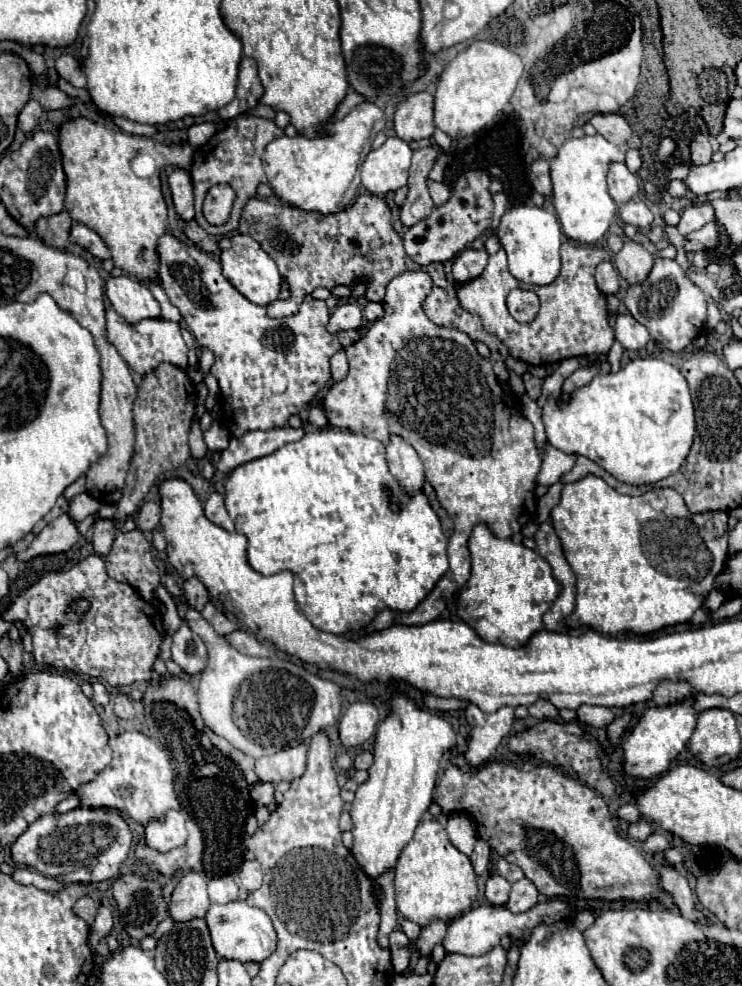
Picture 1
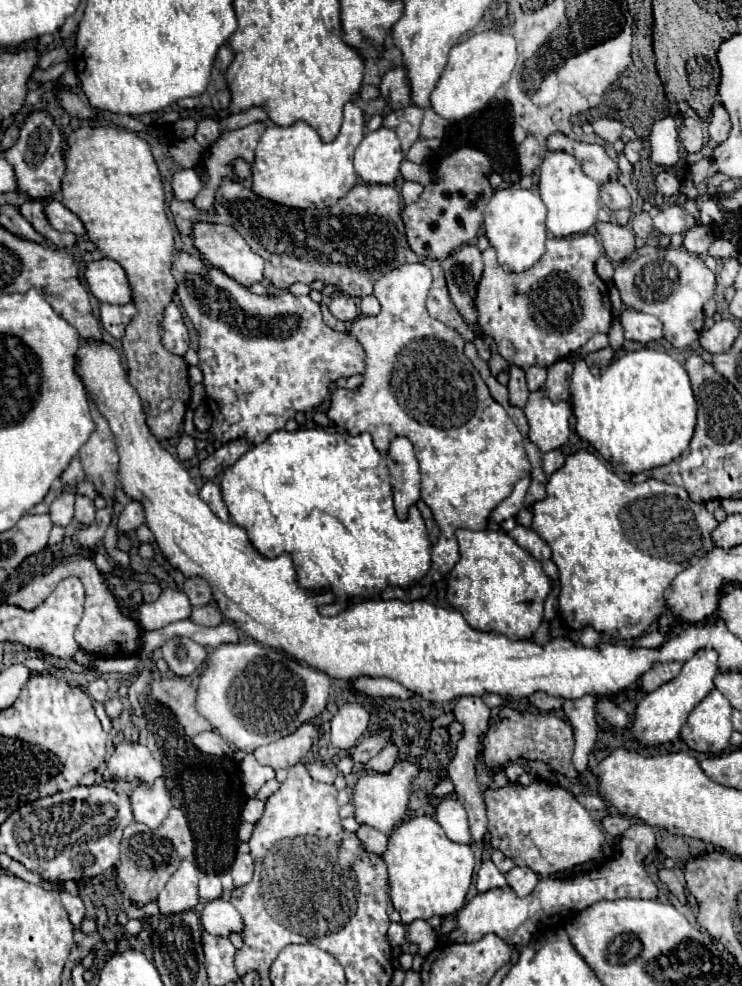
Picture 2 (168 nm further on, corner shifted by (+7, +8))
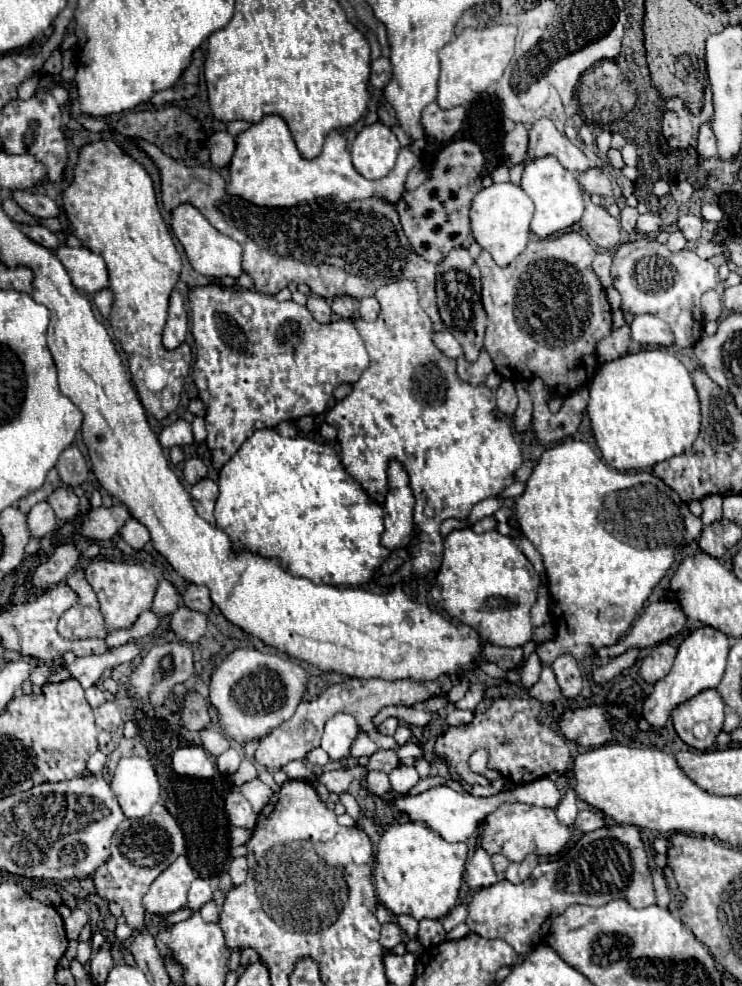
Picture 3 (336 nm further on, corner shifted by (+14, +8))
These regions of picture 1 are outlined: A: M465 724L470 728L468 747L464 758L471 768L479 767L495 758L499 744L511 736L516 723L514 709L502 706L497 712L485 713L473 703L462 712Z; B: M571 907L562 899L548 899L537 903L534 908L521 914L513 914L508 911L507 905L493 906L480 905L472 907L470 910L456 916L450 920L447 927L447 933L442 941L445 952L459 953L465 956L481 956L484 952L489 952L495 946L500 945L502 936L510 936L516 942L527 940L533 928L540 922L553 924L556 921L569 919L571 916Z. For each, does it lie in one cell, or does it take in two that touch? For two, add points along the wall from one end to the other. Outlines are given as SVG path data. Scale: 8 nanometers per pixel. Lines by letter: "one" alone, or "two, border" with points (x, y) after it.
A: one
B: one

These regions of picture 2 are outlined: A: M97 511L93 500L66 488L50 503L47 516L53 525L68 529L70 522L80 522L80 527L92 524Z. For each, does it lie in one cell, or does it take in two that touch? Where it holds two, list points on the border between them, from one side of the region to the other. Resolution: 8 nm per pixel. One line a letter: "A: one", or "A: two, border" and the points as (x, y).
A: two, border (75, 493), (73, 502), (74, 521)

